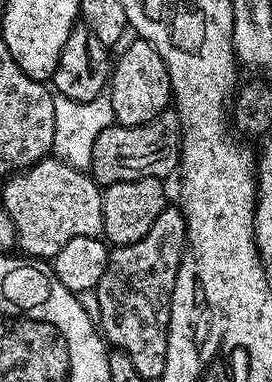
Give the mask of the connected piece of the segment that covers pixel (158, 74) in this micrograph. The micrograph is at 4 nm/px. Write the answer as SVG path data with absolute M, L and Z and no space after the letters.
M132 39L132 44L114 61L109 77L109 95L115 124L132 128L147 124L172 103L171 83L161 54L147 40Z

